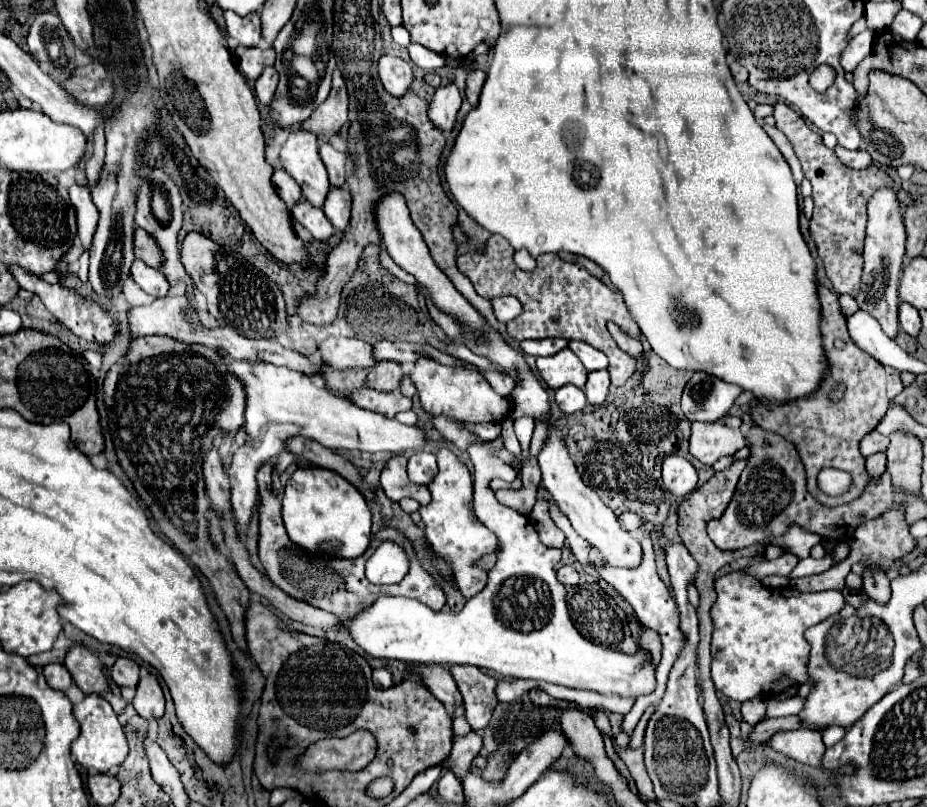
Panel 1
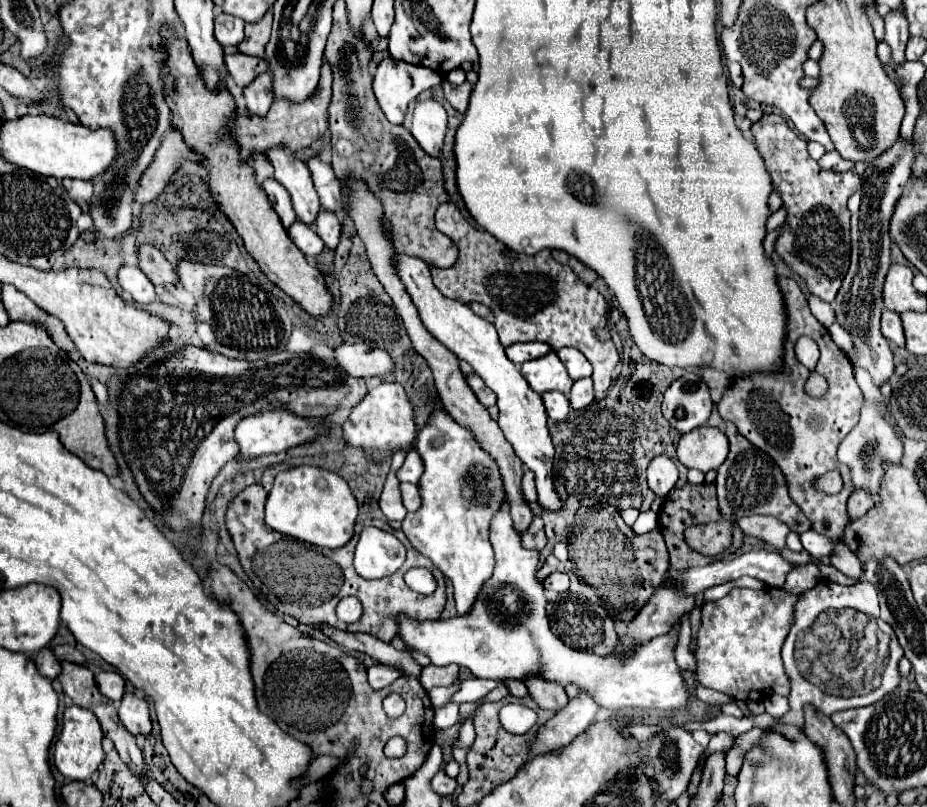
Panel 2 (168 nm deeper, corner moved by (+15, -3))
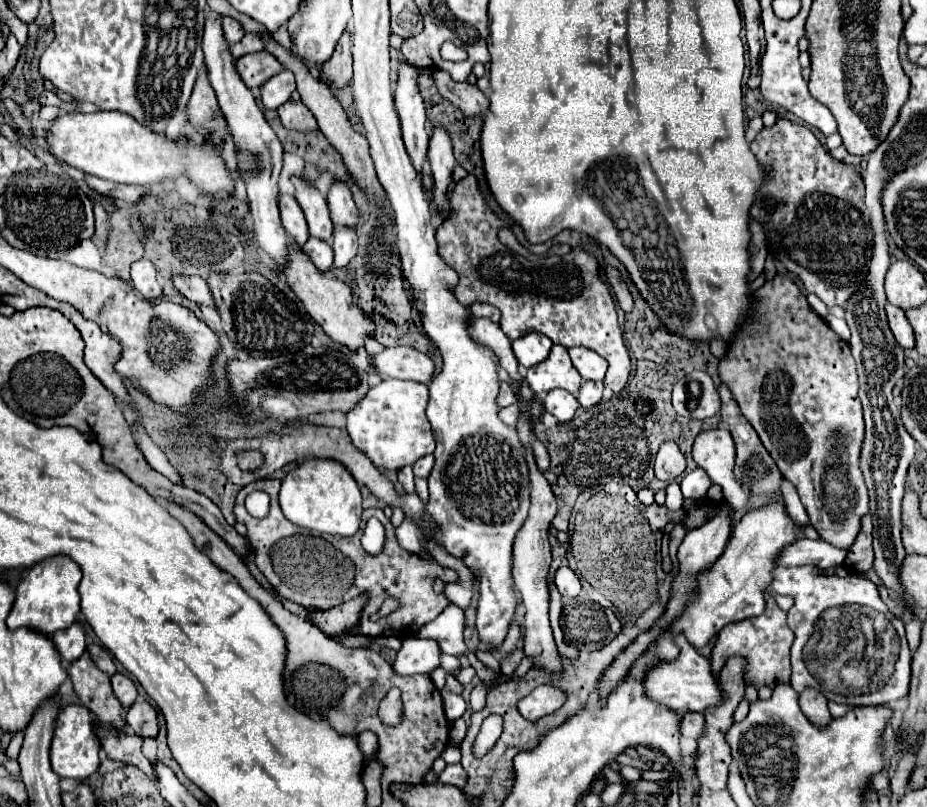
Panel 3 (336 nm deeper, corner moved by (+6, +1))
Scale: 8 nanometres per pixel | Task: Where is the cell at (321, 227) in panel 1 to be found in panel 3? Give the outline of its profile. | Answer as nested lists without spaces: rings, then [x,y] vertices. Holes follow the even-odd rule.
[[[309,237],[309,241],[303,245],[303,253],[313,261],[313,265],[319,269],[319,271],[329,271],[333,267],[333,249],[321,241],[321,239],[315,239],[315,237]]]

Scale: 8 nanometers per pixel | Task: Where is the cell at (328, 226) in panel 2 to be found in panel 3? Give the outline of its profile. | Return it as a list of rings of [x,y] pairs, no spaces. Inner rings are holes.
[[[335,227],[333,233],[335,267],[347,267],[347,263],[357,255],[357,235],[351,227]]]

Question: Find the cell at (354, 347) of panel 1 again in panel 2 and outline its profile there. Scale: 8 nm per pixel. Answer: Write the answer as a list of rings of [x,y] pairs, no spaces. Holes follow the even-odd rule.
[[[342,343],[334,349],[334,359],[338,367],[352,377],[386,375],[394,367],[386,351],[372,349],[364,343]]]

